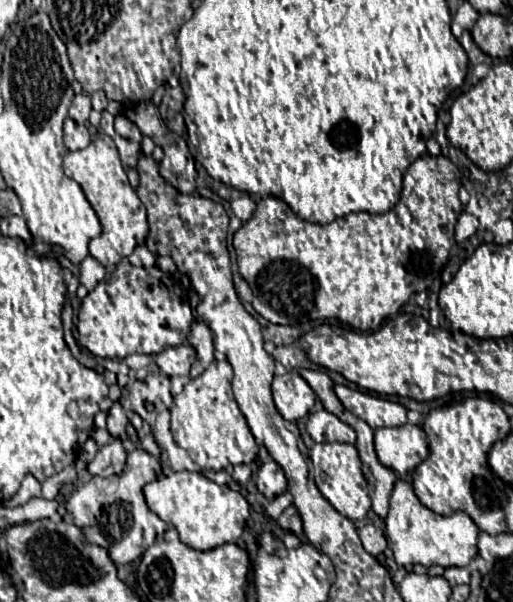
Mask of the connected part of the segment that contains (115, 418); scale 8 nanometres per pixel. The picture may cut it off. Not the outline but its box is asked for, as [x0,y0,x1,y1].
[107,402,127,438]

